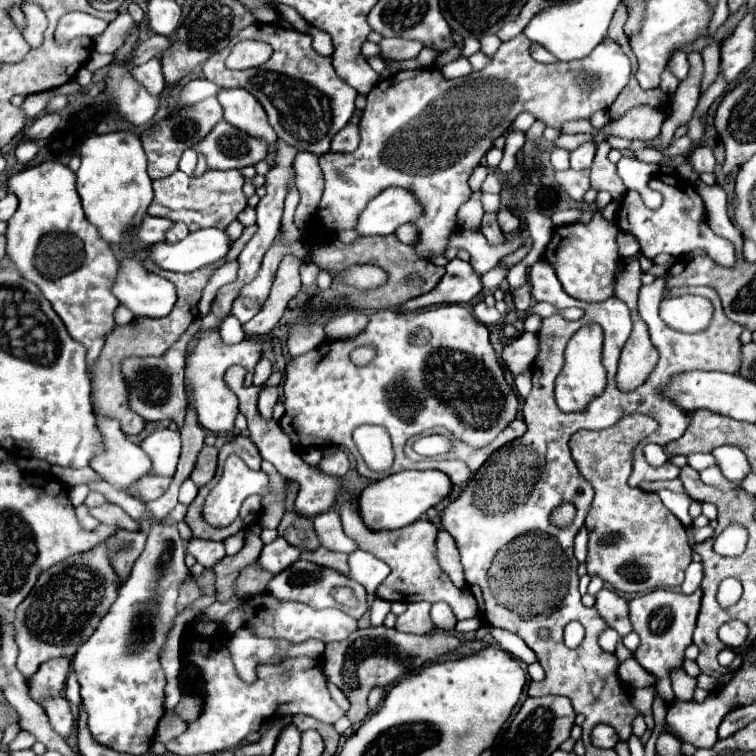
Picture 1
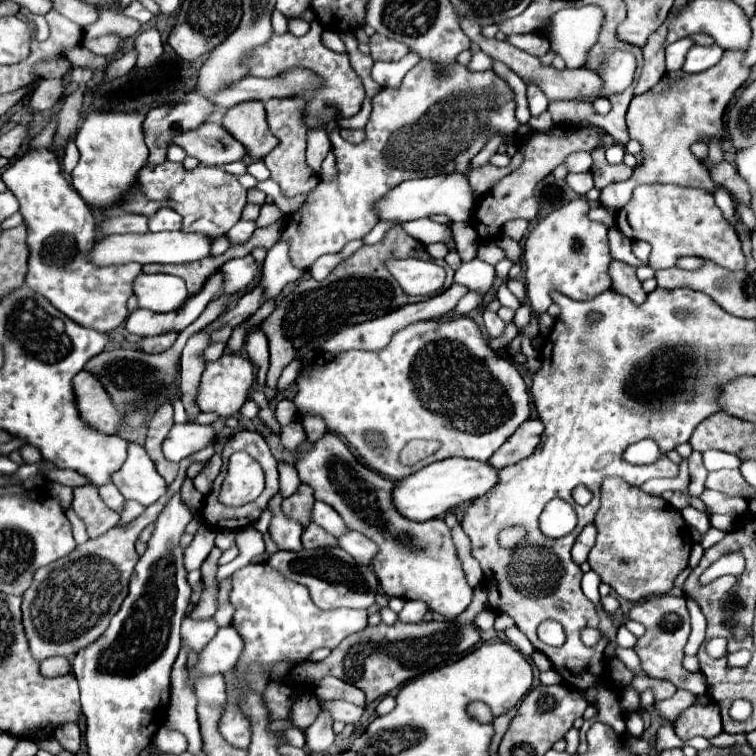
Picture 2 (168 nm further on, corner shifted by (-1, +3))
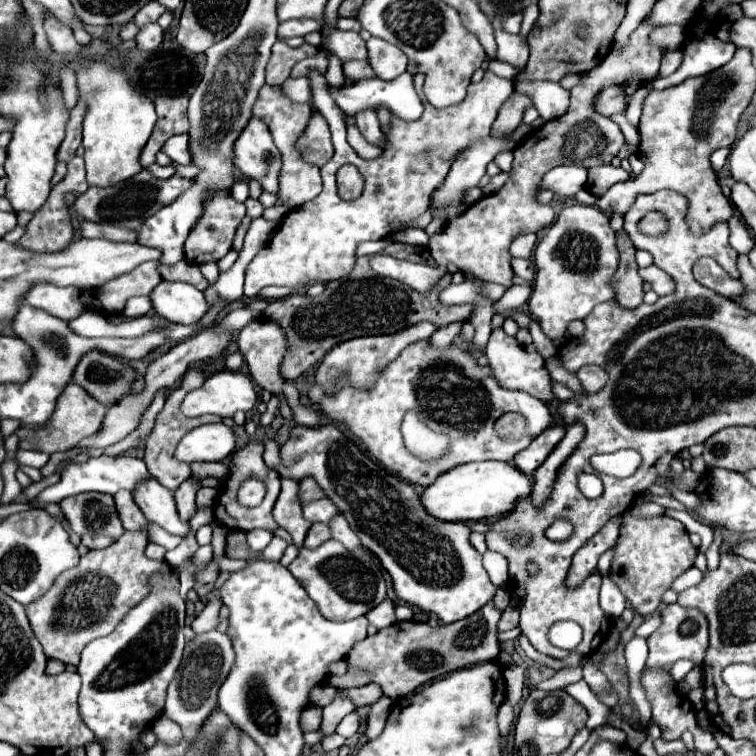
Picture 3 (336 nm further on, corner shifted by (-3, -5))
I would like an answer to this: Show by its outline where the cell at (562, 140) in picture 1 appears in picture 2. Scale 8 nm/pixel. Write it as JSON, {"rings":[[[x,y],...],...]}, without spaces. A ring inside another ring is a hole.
{"rings":[[[725,50],[719,64],[713,68],[687,74],[683,70],[667,72],[659,84],[655,84],[649,92],[635,96],[629,104],[627,112],[627,126],[629,136],[643,146],[643,164],[633,170],[631,178],[623,182],[613,182],[601,190],[601,204],[613,210],[623,208],[629,202],[633,188],[639,184],[679,184],[687,188],[701,188],[709,194],[715,192],[715,182],[709,176],[709,170],[697,160],[691,152],[691,144],[699,142],[701,136],[721,136],[725,132],[723,114],[737,92],[745,84],[751,74],[751,68],[743,66],[745,52],[743,50]]]}

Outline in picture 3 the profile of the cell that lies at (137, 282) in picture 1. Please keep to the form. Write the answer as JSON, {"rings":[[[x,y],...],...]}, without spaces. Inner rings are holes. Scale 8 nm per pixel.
{"rings":[[[161,282],[149,294],[153,302],[153,312],[167,318],[169,322],[191,324],[201,320],[207,312],[207,302],[201,290],[185,282]]]}

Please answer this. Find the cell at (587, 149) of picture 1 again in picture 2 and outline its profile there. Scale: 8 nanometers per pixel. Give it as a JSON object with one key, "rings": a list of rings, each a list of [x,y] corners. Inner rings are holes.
{"rings":[[[575,152],[567,156],[565,166],[569,172],[587,172],[591,168],[591,154],[587,152]]]}

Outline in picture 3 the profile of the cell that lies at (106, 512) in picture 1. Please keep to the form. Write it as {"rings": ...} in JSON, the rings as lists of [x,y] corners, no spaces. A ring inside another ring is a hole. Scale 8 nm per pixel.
{"rings":[[[85,492],[61,500],[59,506],[73,532],[81,536],[81,544],[91,550],[107,548],[125,532],[111,494]]]}

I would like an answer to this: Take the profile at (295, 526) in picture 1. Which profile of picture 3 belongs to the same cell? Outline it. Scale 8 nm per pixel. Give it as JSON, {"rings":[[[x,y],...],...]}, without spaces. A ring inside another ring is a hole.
{"rings":[[[313,478],[301,480],[301,484],[299,484],[299,500],[301,500],[301,506],[307,504],[309,500],[321,500],[323,496],[325,496],[323,490],[315,484]]]}

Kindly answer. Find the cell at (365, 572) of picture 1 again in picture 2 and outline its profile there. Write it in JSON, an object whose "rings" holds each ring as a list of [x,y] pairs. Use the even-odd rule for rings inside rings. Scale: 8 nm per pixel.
{"rings":[[[349,530],[343,536],[339,536],[337,542],[343,550],[347,550],[361,564],[371,564],[373,556],[375,556],[375,550],[377,550],[375,542],[367,540],[363,534],[359,534],[355,530]]]}

